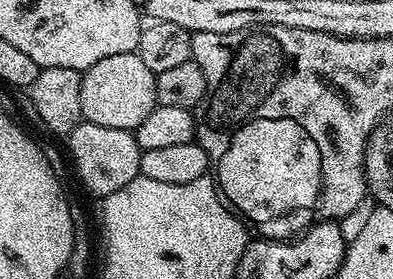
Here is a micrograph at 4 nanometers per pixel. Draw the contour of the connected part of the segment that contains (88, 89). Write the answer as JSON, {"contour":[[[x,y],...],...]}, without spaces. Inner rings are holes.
{"contour":[[[138,51],[101,58],[101,62],[88,68],[82,77],[81,110],[84,121],[88,124],[133,130],[145,122],[145,118],[149,118],[156,106],[156,73],[151,72],[145,62],[141,62]]]}

